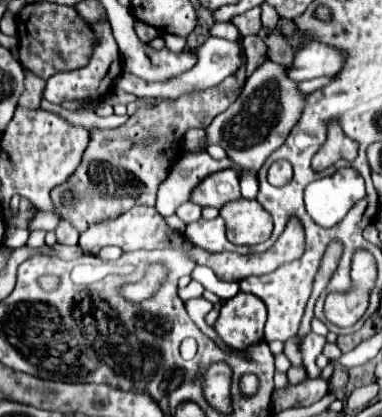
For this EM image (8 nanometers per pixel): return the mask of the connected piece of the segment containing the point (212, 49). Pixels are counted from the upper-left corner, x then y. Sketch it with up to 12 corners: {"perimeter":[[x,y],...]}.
{"perimeter":[[209,37],[193,69],[165,83],[121,73],[117,89],[177,99],[219,85],[243,63],[235,41]]}

